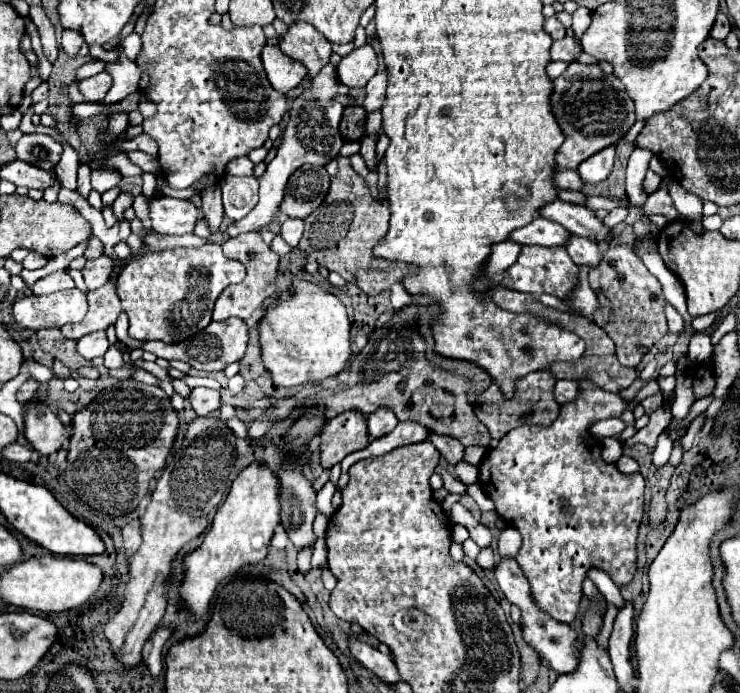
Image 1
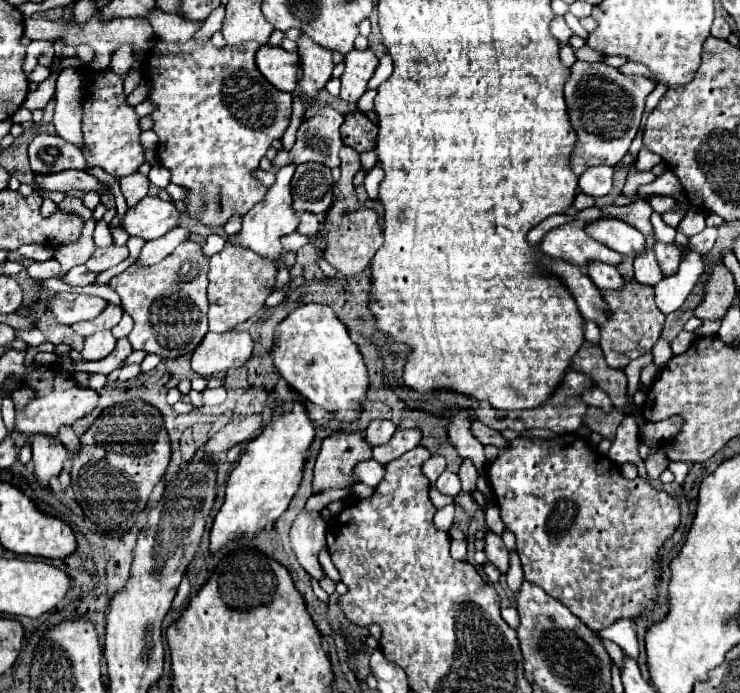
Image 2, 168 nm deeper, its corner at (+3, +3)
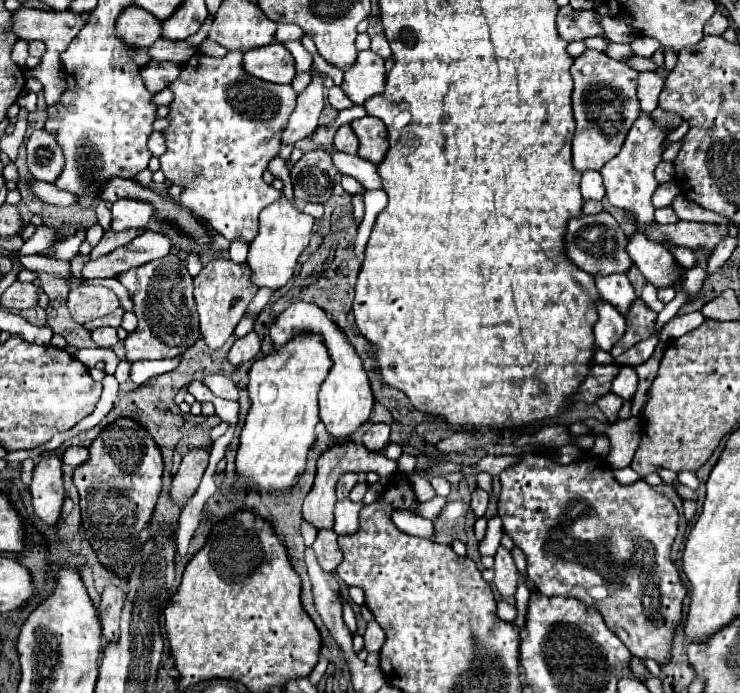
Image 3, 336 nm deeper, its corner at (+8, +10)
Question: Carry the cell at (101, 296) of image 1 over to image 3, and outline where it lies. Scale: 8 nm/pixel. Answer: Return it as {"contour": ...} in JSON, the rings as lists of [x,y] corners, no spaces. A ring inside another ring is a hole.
{"contour":[[[113,311],[113,313],[109,313],[109,315],[101,317],[101,319],[93,319],[93,321],[85,323],[85,327],[87,327],[87,329],[91,329],[91,331],[93,331],[93,329],[97,329],[97,327],[105,327],[105,325],[119,329],[121,319],[123,319],[123,311]]]}

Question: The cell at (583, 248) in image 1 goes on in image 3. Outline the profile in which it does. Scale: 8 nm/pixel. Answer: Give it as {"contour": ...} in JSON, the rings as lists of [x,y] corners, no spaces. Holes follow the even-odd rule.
{"contour":[[[613,273],[609,277],[595,277],[595,281],[597,281],[597,289],[599,289],[601,297],[605,301],[609,301],[609,305],[613,305],[623,317],[627,317],[633,301],[637,299],[635,289],[629,283],[627,275]]]}

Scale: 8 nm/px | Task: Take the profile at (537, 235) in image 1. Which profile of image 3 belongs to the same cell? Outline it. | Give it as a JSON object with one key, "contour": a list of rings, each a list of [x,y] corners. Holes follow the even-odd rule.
{"contour":[[[607,213],[599,215],[583,215],[579,219],[571,219],[567,227],[567,241],[565,241],[567,257],[575,261],[577,267],[591,275],[611,275],[611,273],[627,273],[633,265],[631,257],[627,255],[627,235],[619,227],[619,223]]]}

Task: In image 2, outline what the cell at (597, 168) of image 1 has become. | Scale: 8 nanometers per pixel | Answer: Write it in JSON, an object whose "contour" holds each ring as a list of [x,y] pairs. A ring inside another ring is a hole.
{"contour":[[[590,166],[580,178],[578,186],[590,196],[604,196],[612,188],[612,168],[610,166]]]}

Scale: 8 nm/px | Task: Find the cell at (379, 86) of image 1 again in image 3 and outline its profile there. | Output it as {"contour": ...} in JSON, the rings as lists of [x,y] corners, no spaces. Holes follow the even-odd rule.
{"contour":[[[383,33],[373,37],[373,41],[371,41],[371,51],[375,51],[377,55],[381,55],[383,59],[391,57],[391,49],[389,49],[389,43],[387,43],[387,39],[385,39]]]}

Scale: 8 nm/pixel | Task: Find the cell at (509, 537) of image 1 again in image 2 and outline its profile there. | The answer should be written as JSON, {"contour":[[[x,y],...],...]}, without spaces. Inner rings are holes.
{"contour":[[[512,550],[510,552],[510,568],[506,572],[506,580],[508,580],[508,588],[514,592],[514,588],[518,588],[518,584],[522,584],[524,580],[524,572],[522,572],[522,566],[520,566],[520,560],[518,560],[518,552]]]}

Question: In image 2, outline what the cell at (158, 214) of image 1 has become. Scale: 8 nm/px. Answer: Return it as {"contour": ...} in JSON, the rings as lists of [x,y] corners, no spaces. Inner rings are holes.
{"contour":[[[144,196],[136,208],[128,210],[122,228],[130,236],[140,236],[144,240],[156,240],[178,226],[180,210],[172,200],[162,200],[158,196]]]}

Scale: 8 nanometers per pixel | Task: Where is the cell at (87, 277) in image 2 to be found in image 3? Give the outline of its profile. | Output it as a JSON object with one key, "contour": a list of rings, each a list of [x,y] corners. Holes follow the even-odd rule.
{"contour":[[[143,231],[131,243],[117,247],[113,253],[109,253],[105,257],[89,261],[83,267],[83,277],[85,279],[117,277],[133,267],[141,267],[145,263],[165,257],[169,251],[171,251],[171,243],[165,235],[153,233],[153,231]]]}

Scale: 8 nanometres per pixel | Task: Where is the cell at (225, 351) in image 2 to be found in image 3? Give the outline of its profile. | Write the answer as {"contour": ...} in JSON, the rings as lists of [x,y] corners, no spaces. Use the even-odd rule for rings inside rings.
{"contour":[[[249,333],[245,335],[243,339],[237,339],[233,343],[233,347],[229,349],[229,355],[227,355],[227,361],[235,367],[251,361],[257,353],[259,353],[259,347],[261,347],[261,339],[257,337],[257,333]]]}

